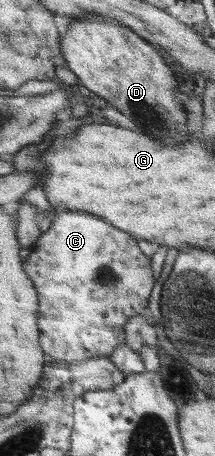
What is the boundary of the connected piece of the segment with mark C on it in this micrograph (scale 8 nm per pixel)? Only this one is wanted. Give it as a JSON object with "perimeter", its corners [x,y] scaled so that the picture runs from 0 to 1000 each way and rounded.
{"perimeter":[[[293,463],[265,471],[228,502],[177,520],[112,588],[181,645],[172,706],[186,713],[191,765],[209,765],[242,792],[312,798],[442,781],[516,783],[516,772],[581,750],[591,704],[684,673],[684,651],[721,621],[702,577],[647,550],[628,520],[526,498],[479,476],[395,463]]]}

